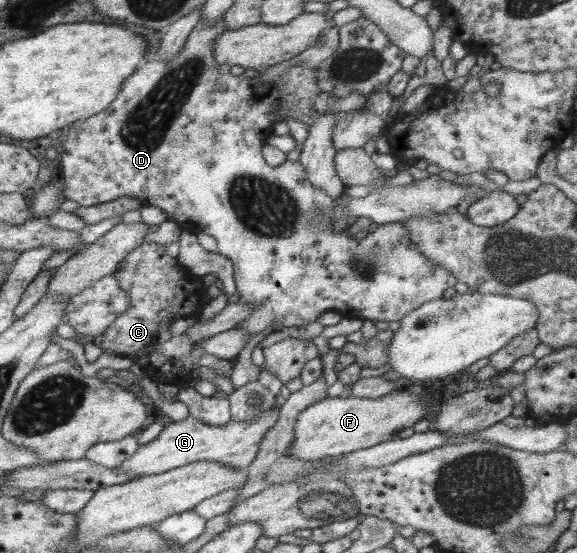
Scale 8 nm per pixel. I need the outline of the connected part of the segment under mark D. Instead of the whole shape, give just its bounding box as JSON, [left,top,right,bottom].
[56,21,457,337]

